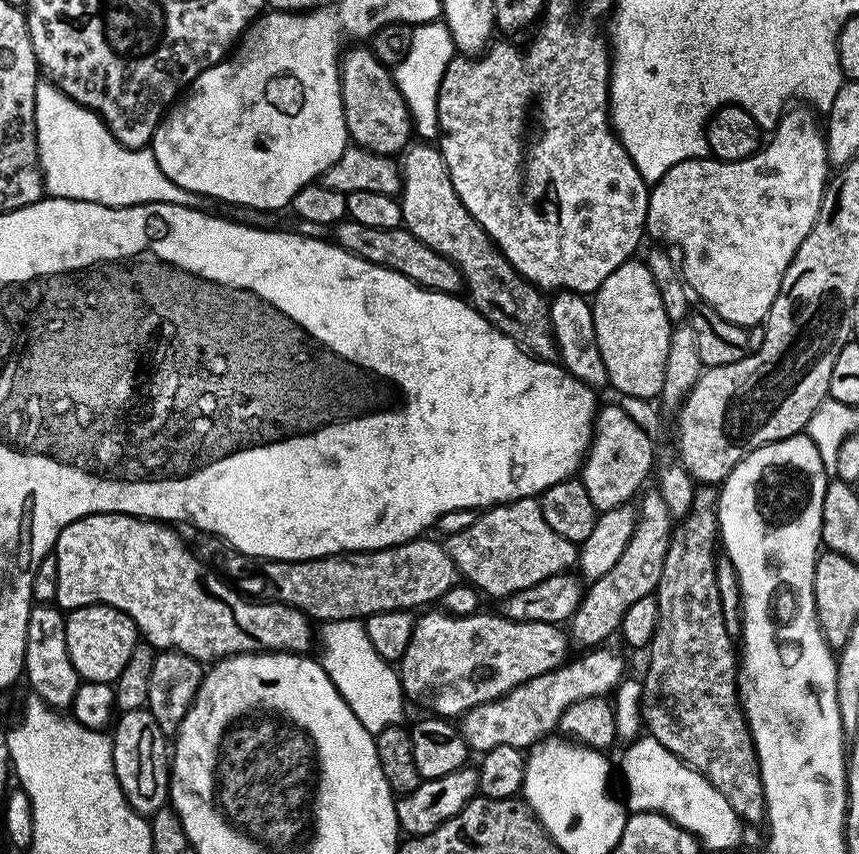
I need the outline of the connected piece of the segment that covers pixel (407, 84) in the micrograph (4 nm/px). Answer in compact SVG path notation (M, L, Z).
M443 22L417 24L412 28L410 50L406 50L406 58L402 58L402 62L395 65L396 88L405 100L415 135L421 141L432 142L440 135L438 90L442 86L442 74L446 74L446 66L450 66L455 55L457 55L456 44Z

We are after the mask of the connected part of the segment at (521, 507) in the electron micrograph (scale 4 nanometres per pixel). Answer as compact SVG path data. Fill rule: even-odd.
M530 496L511 500L509 504L497 504L483 509L477 521L466 526L466 530L458 530L458 534L447 537L446 547L461 577L485 597L496 596L495 598L503 598L518 590L526 590L526 586L534 586L554 574L571 569L578 560L577 545L550 530L546 518L542 518L539 499Z

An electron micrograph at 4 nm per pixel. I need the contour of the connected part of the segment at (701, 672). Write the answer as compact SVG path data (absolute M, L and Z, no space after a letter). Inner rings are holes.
M700 486L695 489L692 508L679 521L678 527L673 531L672 541L668 543L668 553L666 562L662 566L662 578L658 578L658 586L654 593L656 605L658 606L658 622L656 623L656 633L652 635L652 643L646 649L648 655L648 673L642 676L643 688L641 690L640 714L643 716L643 727L647 735L653 736L666 750L674 753L678 759L683 760L698 774L702 774L734 806L741 821L745 825L756 824L765 819L764 814L764 791L762 790L762 778L760 777L760 763L756 757L756 747L752 744L752 736L748 733L748 723L744 721L744 709L740 707L740 693L738 691L738 652L732 644L734 638L727 633L726 622L723 621L722 602L719 601L718 586L716 585L716 563L718 559L718 525L716 522L715 507L718 503L718 492L712 486Z

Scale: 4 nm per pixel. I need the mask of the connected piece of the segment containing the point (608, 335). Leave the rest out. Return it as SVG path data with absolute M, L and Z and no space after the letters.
M633 258L618 266L618 270L614 270L614 274L610 274L610 278L606 278L606 282L596 289L590 303L594 334L597 335L598 350L606 366L608 384L616 387L622 395L633 396L636 400L659 397L666 374L666 350L670 350L670 334L674 324L666 318L666 310L662 310L662 298L658 294L654 274L650 274L643 259Z

